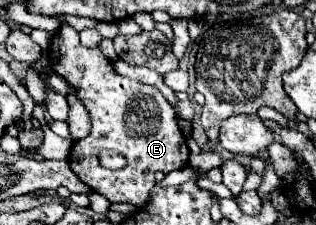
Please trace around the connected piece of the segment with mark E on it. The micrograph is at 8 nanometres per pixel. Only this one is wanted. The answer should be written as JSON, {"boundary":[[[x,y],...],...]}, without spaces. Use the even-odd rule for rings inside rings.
{"boundary":[[[62,24],[50,42],[50,66],[56,74],[78,88],[78,96],[88,108],[92,120],[88,138],[74,142],[70,150],[68,162],[74,174],[110,202],[128,202],[138,208],[146,206],[156,184],[154,174],[158,170],[164,174],[180,170],[188,164],[190,156],[170,102],[158,88],[120,76],[100,50],[82,46],[78,32],[70,24]],[[100,150],[120,152],[126,158],[126,166],[120,170],[104,168],[98,156]]]}

